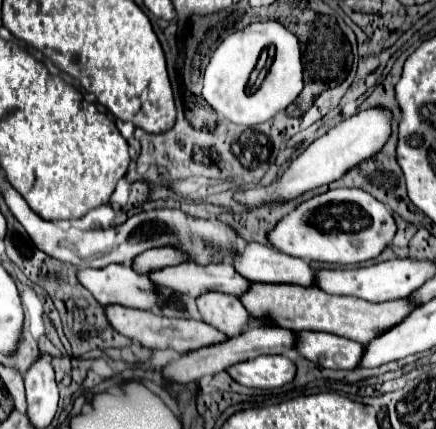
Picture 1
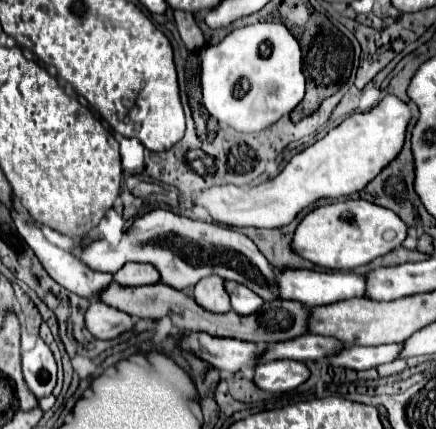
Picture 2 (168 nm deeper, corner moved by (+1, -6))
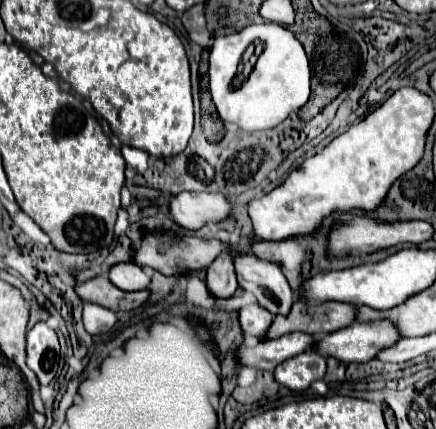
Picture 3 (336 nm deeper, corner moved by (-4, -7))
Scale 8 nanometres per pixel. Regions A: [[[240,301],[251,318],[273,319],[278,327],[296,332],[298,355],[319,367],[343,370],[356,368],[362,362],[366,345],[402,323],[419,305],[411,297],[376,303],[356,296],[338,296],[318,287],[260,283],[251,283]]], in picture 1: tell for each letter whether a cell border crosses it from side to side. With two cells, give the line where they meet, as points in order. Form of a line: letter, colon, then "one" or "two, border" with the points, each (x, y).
A: two, border (297, 333), (304, 330), (328, 331), (331, 334), (340, 335), (365, 345)

